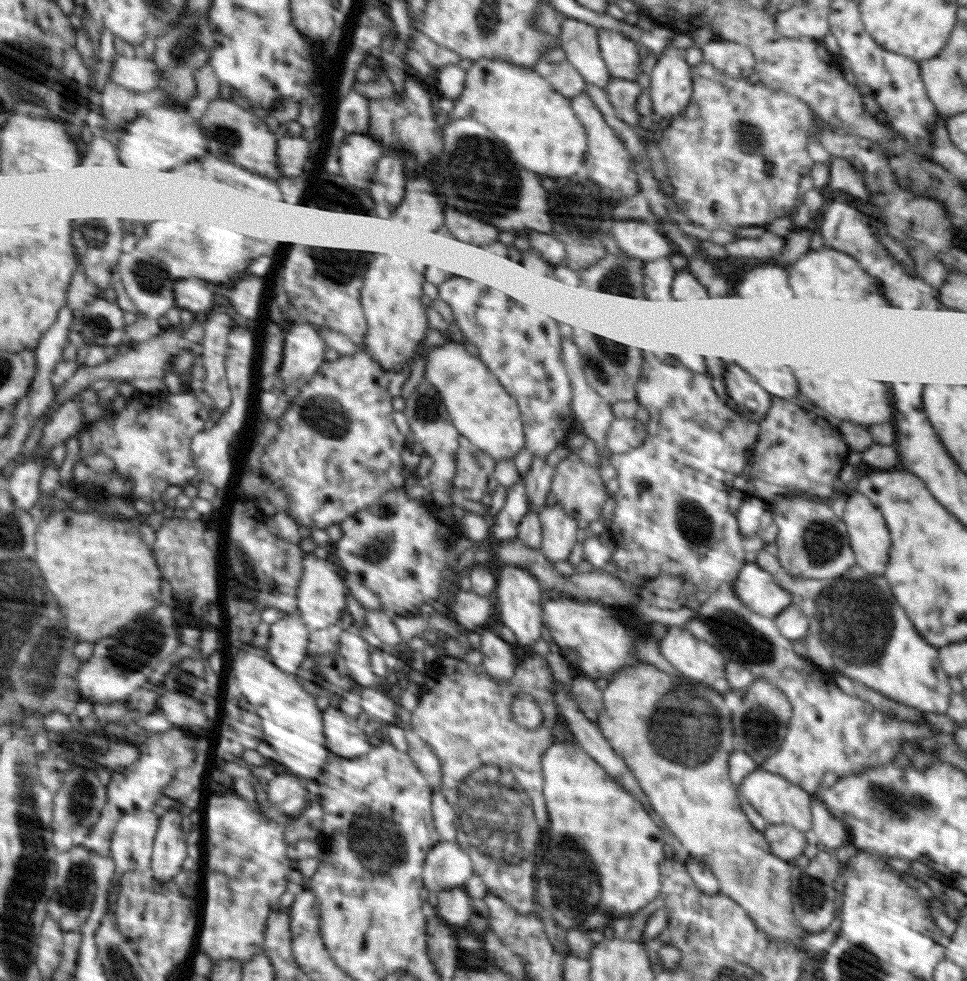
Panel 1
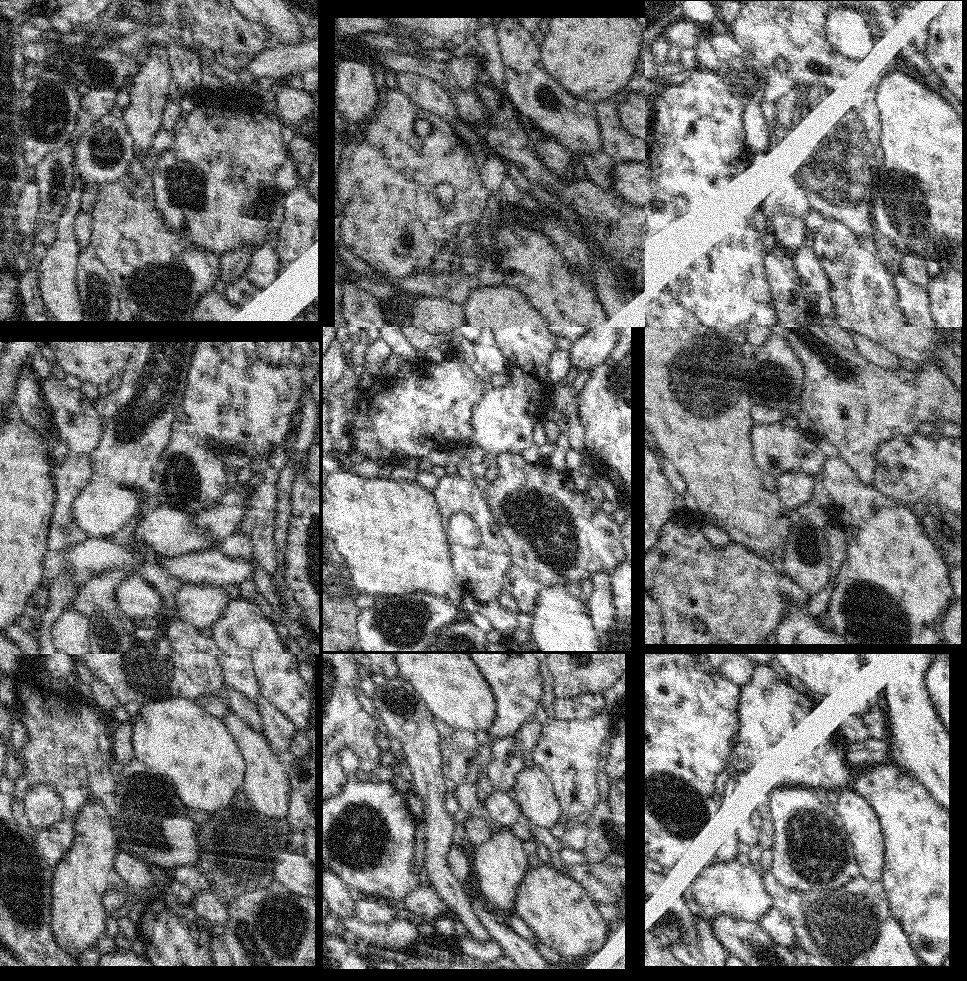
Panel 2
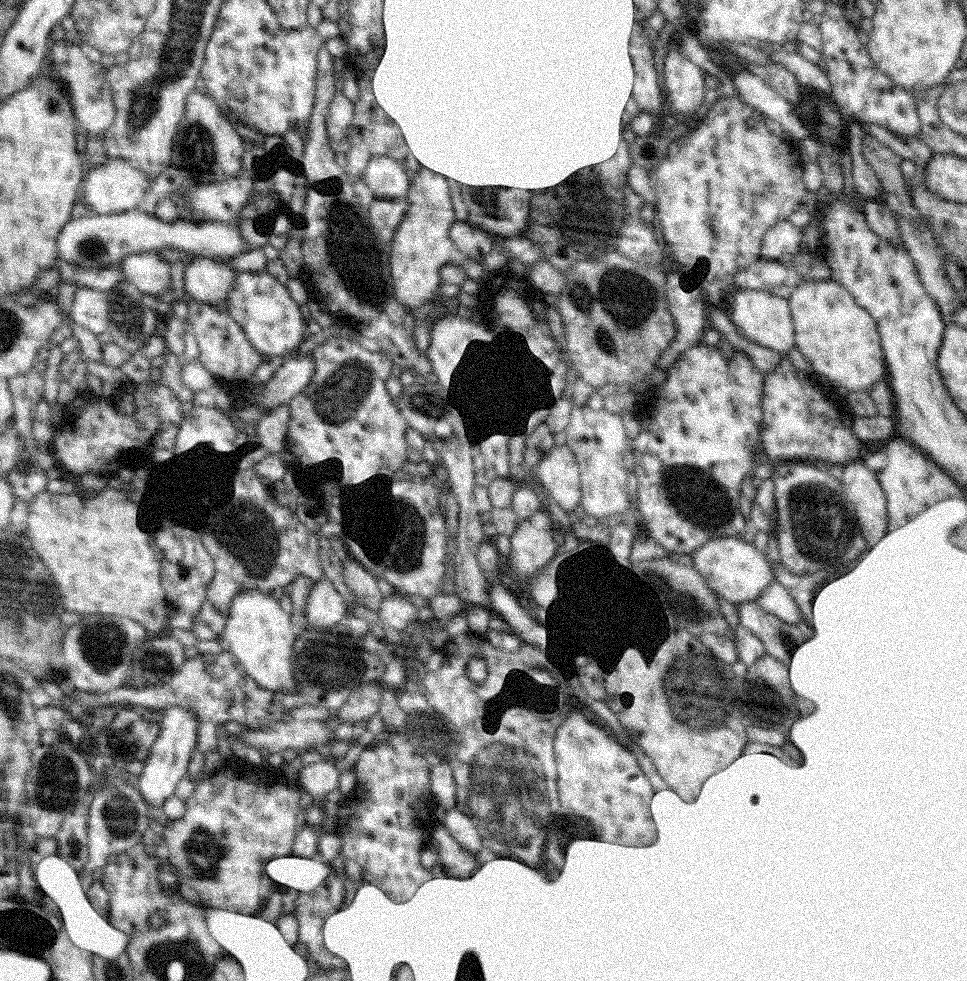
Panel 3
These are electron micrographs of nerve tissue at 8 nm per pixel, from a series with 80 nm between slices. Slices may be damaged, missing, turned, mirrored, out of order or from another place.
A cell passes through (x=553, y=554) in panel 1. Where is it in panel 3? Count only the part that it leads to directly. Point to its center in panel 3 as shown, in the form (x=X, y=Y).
(x=559, y=472)

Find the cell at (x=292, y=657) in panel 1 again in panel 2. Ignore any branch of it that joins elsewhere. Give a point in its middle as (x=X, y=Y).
(x=604, y=613)

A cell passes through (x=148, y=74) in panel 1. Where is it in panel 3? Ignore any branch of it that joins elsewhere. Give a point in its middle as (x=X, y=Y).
(x=90, y=93)

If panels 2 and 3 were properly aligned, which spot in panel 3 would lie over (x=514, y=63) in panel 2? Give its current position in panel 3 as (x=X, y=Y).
(x=838, y=60)

